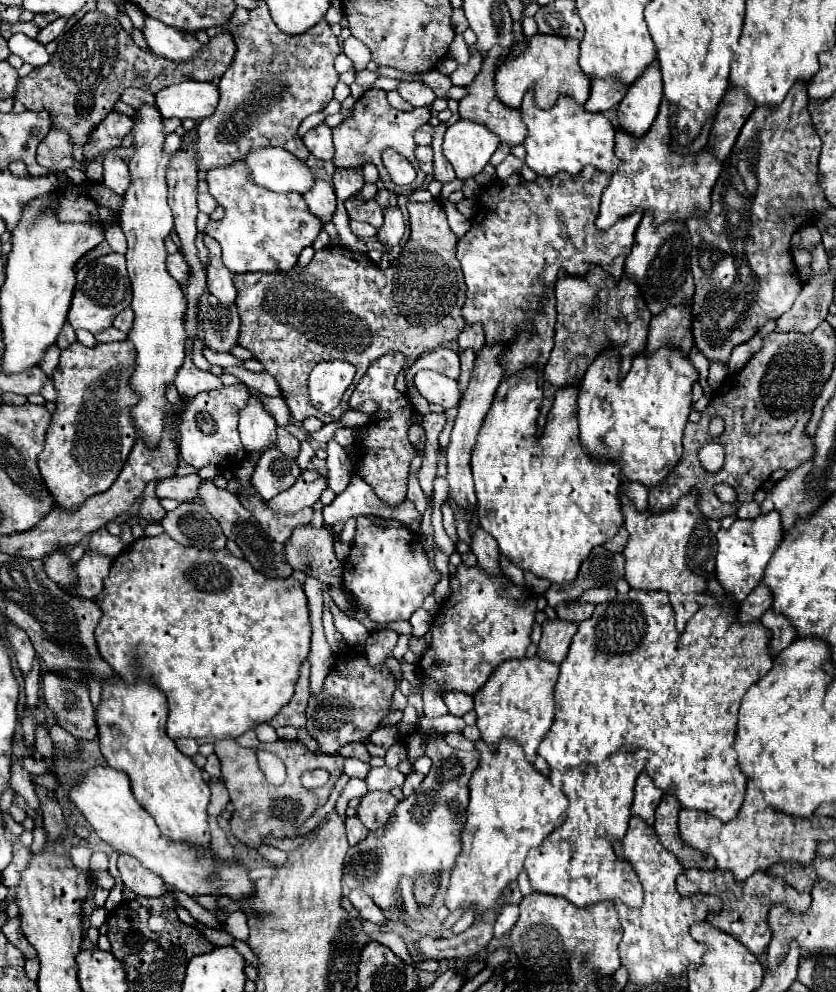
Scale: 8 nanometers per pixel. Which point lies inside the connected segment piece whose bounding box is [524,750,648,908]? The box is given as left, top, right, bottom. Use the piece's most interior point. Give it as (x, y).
(577, 861)

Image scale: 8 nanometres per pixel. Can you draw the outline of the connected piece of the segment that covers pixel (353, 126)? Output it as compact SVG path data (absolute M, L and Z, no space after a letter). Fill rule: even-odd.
M370 90L366 92L362 98L356 100L354 104L354 112L348 120L344 120L340 126L336 126L332 130L332 136L334 136L334 148L336 148L336 154L334 154L334 164L336 168L362 168L364 164L372 162L378 170L380 170L380 178L384 182L384 186L396 192L396 194L404 194L406 190L404 188L395 185L390 176L386 174L382 162L380 162L380 154L386 150L386 148L394 148L396 152L400 152L418 172L416 180L412 182L412 186L408 190L418 190L422 184L424 184L424 178L426 174L420 170L416 158L414 158L414 150L416 150L416 140L414 140L414 132L426 124L430 120L430 110L428 108L414 108L410 112L402 112L402 110L396 110L388 104L386 100L386 92L384 90Z

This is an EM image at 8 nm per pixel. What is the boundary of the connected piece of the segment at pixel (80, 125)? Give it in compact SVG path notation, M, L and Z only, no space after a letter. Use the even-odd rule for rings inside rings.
M88 12L70 30L58 36L58 50L54 60L42 68L34 68L26 78L20 78L16 100L28 110L46 110L52 120L52 128L68 132L74 146L74 160L84 160L82 148L90 138L90 132L100 124L102 118L114 108L120 94L130 88L142 88L146 92L160 92L182 80L212 82L220 78L234 60L236 44L228 30L216 34L196 60L186 64L170 62L150 50L140 50L134 40L122 30L118 20L108 18L102 12Z

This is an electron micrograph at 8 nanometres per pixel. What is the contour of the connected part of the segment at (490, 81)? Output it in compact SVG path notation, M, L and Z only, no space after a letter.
M492 48L490 54L486 56L484 64L482 64L482 70L480 74L472 80L472 84L466 88L468 94L460 100L460 118L466 118L466 120L474 120L478 124L484 124L490 132L494 132L498 138L500 138L500 144L508 144L508 146L518 146L524 142L524 136L526 136L526 126L522 124L522 118L520 118L520 110L512 110L512 108L506 108L496 92L494 92L494 64L496 60L504 58L510 50L502 50L502 48Z

